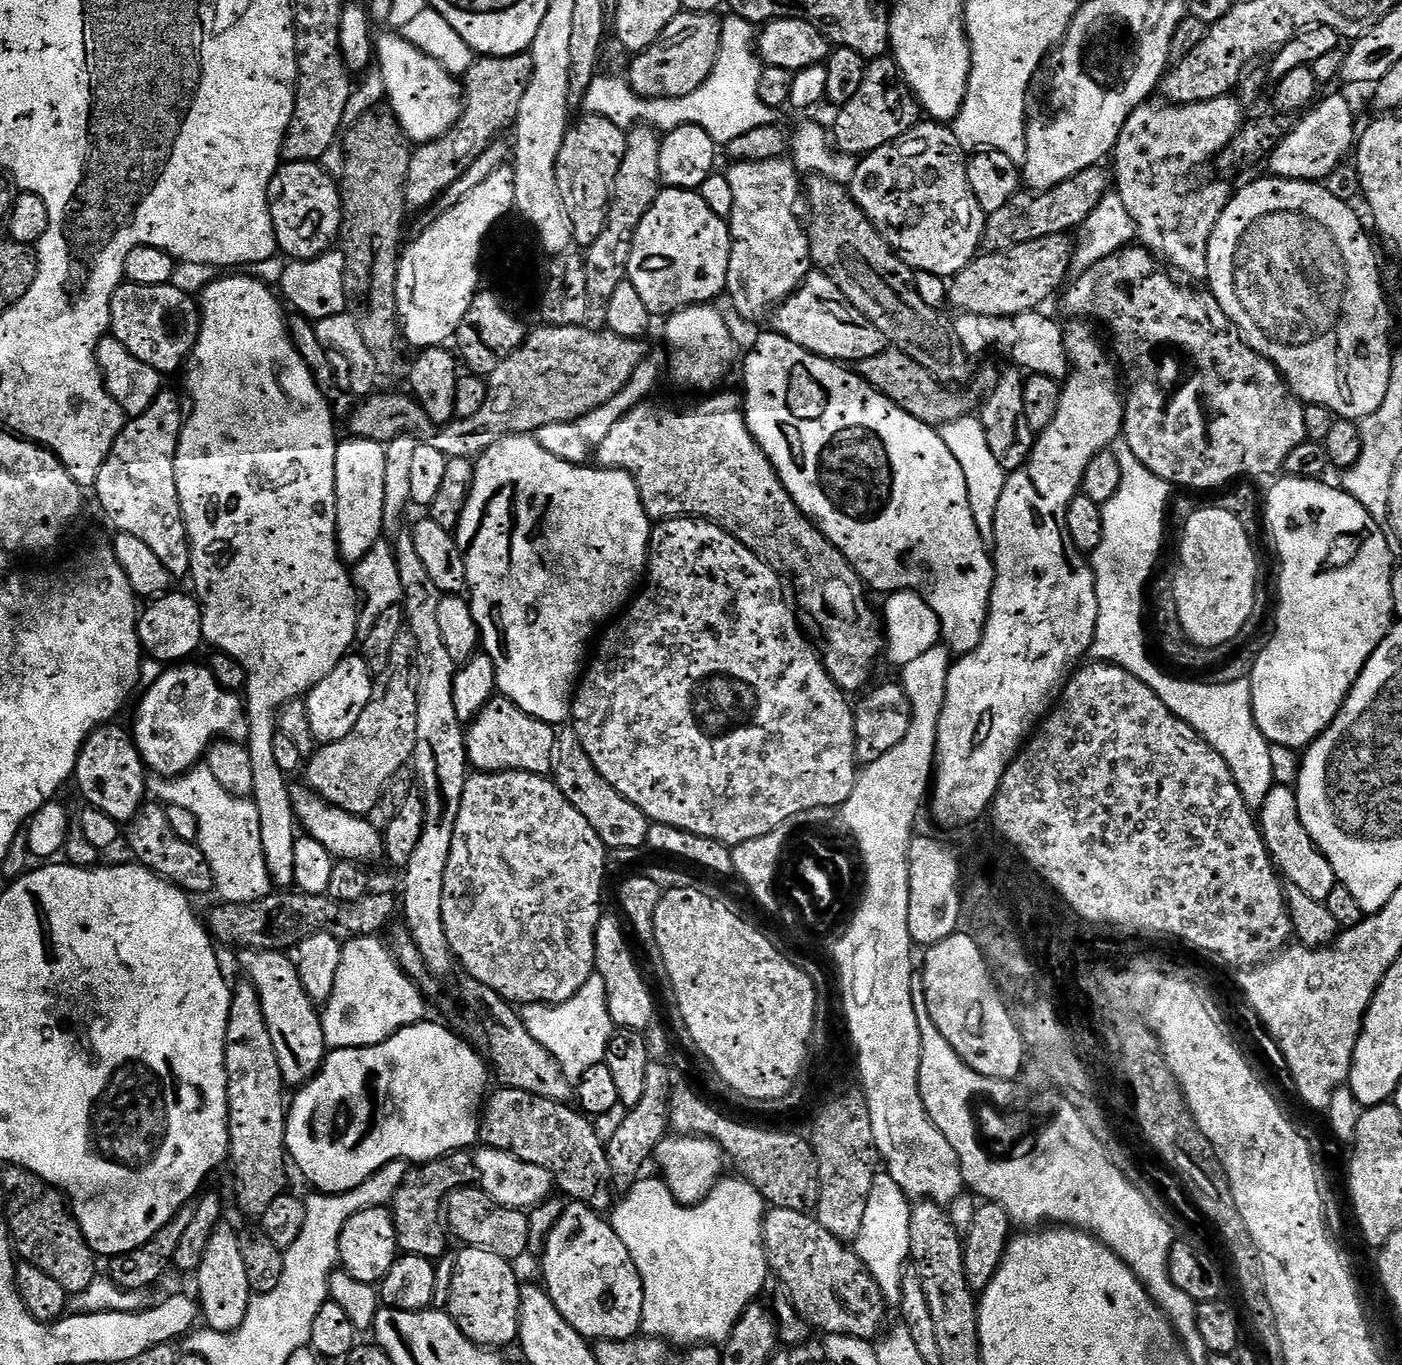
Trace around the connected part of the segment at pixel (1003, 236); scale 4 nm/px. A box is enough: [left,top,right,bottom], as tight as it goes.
[983,166,1110,252]

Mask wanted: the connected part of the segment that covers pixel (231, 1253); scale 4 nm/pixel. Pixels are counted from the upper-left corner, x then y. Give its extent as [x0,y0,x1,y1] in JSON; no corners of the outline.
[194,1222,254,1332]

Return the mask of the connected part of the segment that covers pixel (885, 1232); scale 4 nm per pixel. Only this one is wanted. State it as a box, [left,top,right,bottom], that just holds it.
[854,1170,911,1305]

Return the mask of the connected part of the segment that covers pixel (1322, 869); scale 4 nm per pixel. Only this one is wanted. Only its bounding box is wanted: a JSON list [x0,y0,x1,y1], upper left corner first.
[1258,784,1333,892]

